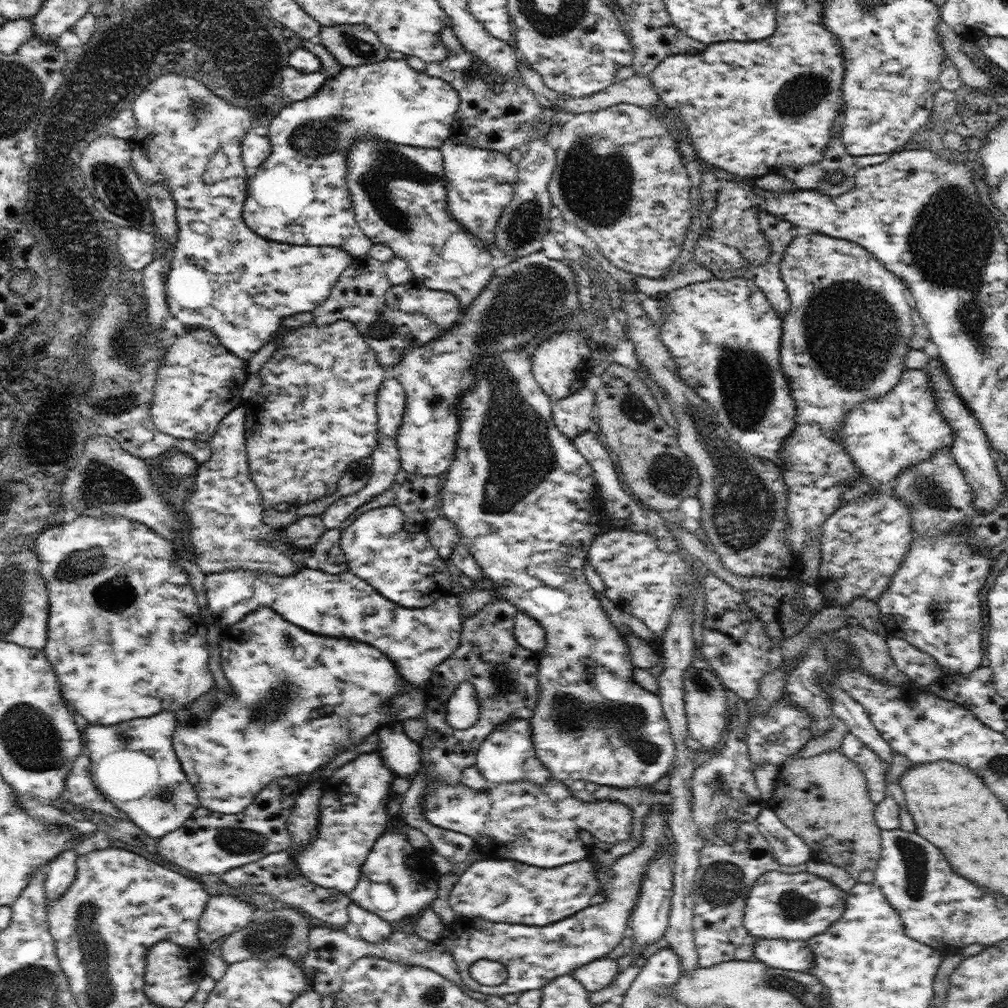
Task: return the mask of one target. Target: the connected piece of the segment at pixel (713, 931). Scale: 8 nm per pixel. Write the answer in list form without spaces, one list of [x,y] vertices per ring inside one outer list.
[[[756,819],[738,825],[736,841],[724,845],[722,842],[707,842],[700,850],[699,866],[694,877],[693,934],[700,965],[708,968],[724,961],[735,959],[735,950],[750,940],[744,926],[746,898],[756,879],[766,872],[796,874],[806,871],[805,864],[783,866],[773,858],[772,846],[758,830]]]

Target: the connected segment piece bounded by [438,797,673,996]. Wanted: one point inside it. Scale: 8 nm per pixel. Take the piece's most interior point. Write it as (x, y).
(532, 956)

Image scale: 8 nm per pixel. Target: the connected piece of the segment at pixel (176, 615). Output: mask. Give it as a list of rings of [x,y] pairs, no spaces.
[[[77,516],[68,524],[64,522],[60,526],[45,527],[39,532],[39,536],[35,541],[35,550],[40,560],[40,576],[46,584],[49,597],[48,640],[43,652],[58,678],[63,700],[74,706],[89,724],[112,726],[136,718],[155,716],[166,710],[175,713],[212,688],[217,688],[208,668],[209,644],[208,634],[203,627],[204,617],[201,616],[194,589],[189,584],[189,576],[177,561],[175,550],[168,539],[146,524],[130,520],[126,516]]]

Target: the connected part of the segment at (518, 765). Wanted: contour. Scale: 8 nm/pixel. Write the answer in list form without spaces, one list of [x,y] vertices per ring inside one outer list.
[[[528,719],[507,721],[496,727],[494,732],[490,732],[478,749],[475,767],[492,787],[522,779],[528,779],[537,785],[544,785],[552,777],[550,770],[536,756]]]

